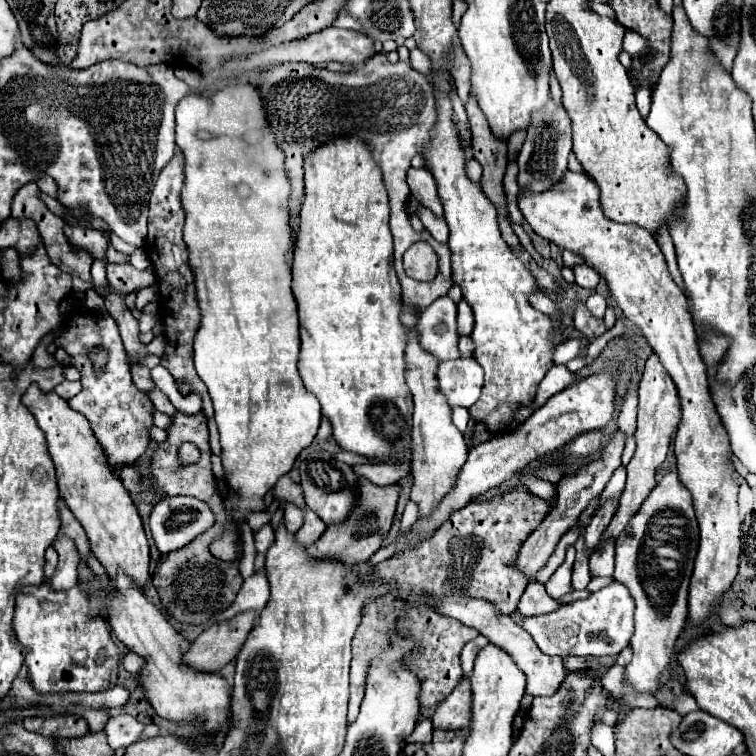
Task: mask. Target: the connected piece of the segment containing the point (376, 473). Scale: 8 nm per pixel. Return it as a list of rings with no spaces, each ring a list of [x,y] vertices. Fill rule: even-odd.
[[[404,461],[404,463],[398,463],[398,465],[390,465],[390,463],[356,465],[354,473],[360,475],[360,477],[372,479],[374,485],[390,485],[390,483],[398,483],[400,479],[410,475],[410,461]]]

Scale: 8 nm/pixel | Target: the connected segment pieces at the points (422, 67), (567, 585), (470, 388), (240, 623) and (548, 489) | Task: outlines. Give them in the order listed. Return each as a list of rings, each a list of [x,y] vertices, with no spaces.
[[[417,48],[410,51],[409,60],[414,69],[420,73],[428,75],[431,70],[431,62],[430,59],[425,54],[423,54],[422,51]]]
[[[574,547],[568,549],[566,553],[566,561],[558,567],[558,571],[550,577],[550,581],[546,583],[546,591],[552,599],[560,599],[562,595],[570,593],[572,591],[572,583],[570,583],[570,577],[572,577],[572,565],[574,565]]]
[[[474,357],[440,361],[438,383],[450,407],[472,407],[482,391],[484,371]]]
[[[244,611],[232,617],[230,621],[210,625],[192,643],[190,651],[184,655],[184,661],[198,671],[218,673],[226,663],[230,663],[238,655],[250,629],[254,627],[254,621],[256,613]]]
[[[533,475],[522,476],[521,481],[531,493],[536,494],[540,498],[548,499],[551,503],[555,502],[556,490],[551,483],[538,479]]]

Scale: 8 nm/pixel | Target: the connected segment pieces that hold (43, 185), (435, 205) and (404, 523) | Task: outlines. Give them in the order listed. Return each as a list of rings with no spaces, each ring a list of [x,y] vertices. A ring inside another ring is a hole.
[[[42,175],[42,177],[36,181],[36,185],[38,185],[40,191],[48,193],[50,197],[56,197],[56,183],[54,183],[54,179],[50,179],[50,175]]]
[[[410,167],[406,175],[408,175],[408,185],[410,185],[412,195],[418,197],[424,207],[432,209],[438,217],[442,217],[442,201],[438,197],[438,187],[436,187],[434,175],[426,167],[422,167],[422,169]]]
[[[409,501],[405,507],[398,536],[406,534],[418,519],[418,505]]]

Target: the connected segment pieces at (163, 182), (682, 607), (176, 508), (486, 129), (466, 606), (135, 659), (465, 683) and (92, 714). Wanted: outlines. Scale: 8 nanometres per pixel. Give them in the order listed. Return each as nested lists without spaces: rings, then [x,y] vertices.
[[[176,151],[174,159],[162,169],[156,187],[152,191],[152,199],[150,199],[150,213],[148,213],[148,239],[146,239],[146,255],[154,267],[156,273],[156,285],[160,289],[160,299],[158,299],[158,315],[162,321],[162,331],[166,337],[166,349],[164,349],[164,361],[162,363],[176,381],[180,383],[190,383],[194,387],[194,393],[198,393],[202,397],[202,411],[208,419],[214,417],[214,409],[212,409],[212,401],[208,395],[208,389],[204,385],[204,381],[198,377],[194,363],[192,363],[192,339],[196,335],[196,329],[200,325],[200,309],[198,309],[198,301],[196,301],[196,289],[194,289],[194,281],[188,275],[182,275],[182,271],[178,269],[176,257],[174,257],[174,245],[182,245],[180,243],[180,235],[182,235],[182,227],[184,227],[184,213],[182,213],[182,203],[180,203],[180,189],[182,189],[182,181],[184,181],[184,159],[182,153]]]
[[[670,471],[654,487],[640,511],[626,525],[624,535],[616,541],[614,579],[628,587],[636,603],[636,631],[630,639],[634,657],[626,667],[626,679],[642,693],[656,693],[670,677],[670,655],[688,617],[688,583],[698,553],[698,539],[692,495],[678,479],[678,473]]]
[[[172,497],[154,505],[150,513],[152,539],[162,555],[176,551],[214,525],[206,503],[194,497]]]
[[[472,93],[468,95],[468,101],[466,101],[466,113],[468,113],[470,125],[472,125],[472,133],[474,133],[474,139],[472,139],[474,157],[476,157],[476,161],[484,167],[484,175],[482,175],[482,191],[484,191],[484,195],[486,195],[486,197],[496,205],[496,209],[498,209],[500,231],[502,231],[504,241],[510,245],[510,249],[514,249],[514,251],[522,251],[522,245],[520,245],[518,237],[514,235],[514,231],[512,231],[512,227],[510,227],[510,223],[508,223],[508,219],[506,219],[508,209],[506,209],[506,195],[504,195],[504,187],[502,187],[502,177],[504,177],[504,171],[506,171],[506,165],[508,165],[508,141],[506,141],[506,139],[498,139],[498,137],[492,133],[488,121],[484,119],[486,115],[484,115],[484,113],[480,111],[480,107],[478,107],[478,99],[476,99]]]
[[[444,597],[444,599],[426,599],[426,603],[430,607],[434,607],[440,615],[452,617],[468,627],[474,627],[480,635],[484,635],[490,643],[502,647],[504,651],[508,651],[512,655],[512,659],[518,663],[518,667],[526,673],[526,693],[530,695],[554,695],[554,691],[560,687],[560,683],[564,681],[564,677],[568,675],[568,669],[564,667],[562,659],[558,657],[550,657],[546,653],[542,653],[531,635],[526,631],[522,631],[520,625],[516,625],[512,621],[512,617],[500,613],[490,601],[486,599],[472,599],[472,597]]]
[[[126,653],[126,655],[122,655],[122,665],[124,665],[126,671],[136,673],[138,667],[142,667],[142,659],[138,655],[134,655],[134,653]]]
[[[464,677],[456,689],[438,705],[432,721],[434,727],[442,729],[462,729],[468,727],[472,719],[472,689],[470,679]]]
[[[70,707],[70,709],[68,709],[68,713],[82,715],[82,717],[88,721],[88,725],[90,725],[90,731],[92,731],[92,733],[96,733],[96,731],[104,729],[104,721],[106,721],[106,717],[110,717],[110,713],[108,713],[108,711],[92,711],[92,709],[82,709],[82,707]]]

